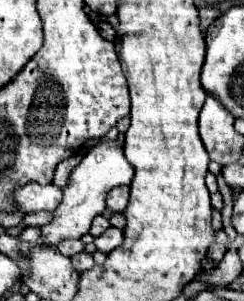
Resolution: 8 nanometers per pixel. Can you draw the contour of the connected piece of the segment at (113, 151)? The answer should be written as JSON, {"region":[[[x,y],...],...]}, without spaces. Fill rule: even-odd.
{"region":[[[98,141],[98,145],[72,171],[68,185],[62,189],[64,199],[58,205],[58,209],[54,211],[54,219],[48,225],[40,227],[42,241],[38,241],[38,243],[22,241],[22,255],[26,255],[26,251],[32,251],[34,247],[44,247],[44,245],[56,247],[66,239],[80,239],[82,235],[86,235],[92,219],[96,215],[104,213],[108,191],[118,185],[128,185],[132,181],[132,175],[134,175],[134,169],[126,161],[124,151],[118,147],[118,143],[116,141]]]}

